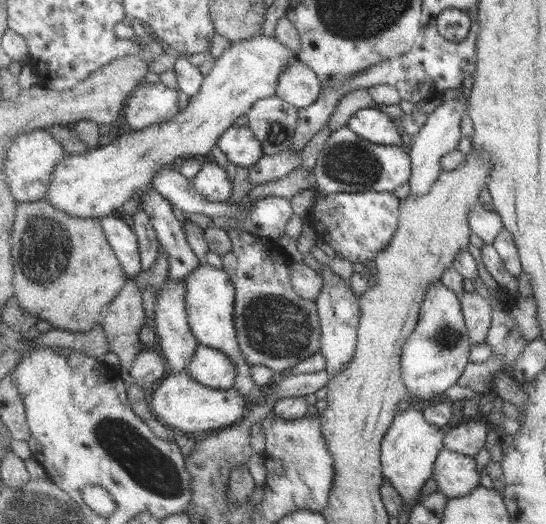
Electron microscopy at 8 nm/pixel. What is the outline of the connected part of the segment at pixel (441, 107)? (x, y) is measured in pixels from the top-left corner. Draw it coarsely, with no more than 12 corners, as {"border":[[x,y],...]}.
{"border":[[469,82],[412,136],[407,197],[427,191],[455,150]]}

